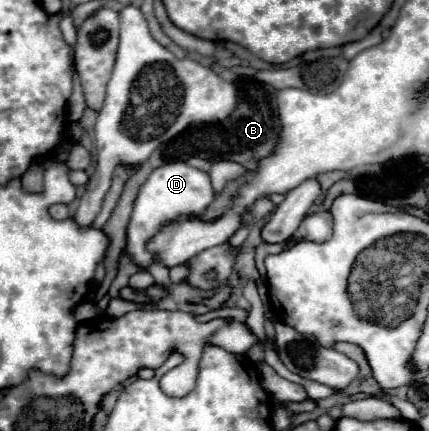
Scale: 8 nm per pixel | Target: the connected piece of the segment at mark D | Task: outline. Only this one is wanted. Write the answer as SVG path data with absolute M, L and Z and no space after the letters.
M181 160L170 161L156 168L148 176L148 180L140 186L140 192L134 200L134 210L126 228L128 238L126 238L124 252L130 256L130 260L138 268L146 270L156 260L156 256L148 252L148 240L156 236L156 232L160 232L160 228L164 228L168 220L176 220L174 216L202 216L206 208L210 206L212 196L214 196L214 190L212 190L208 172L188 166L185 161Z

